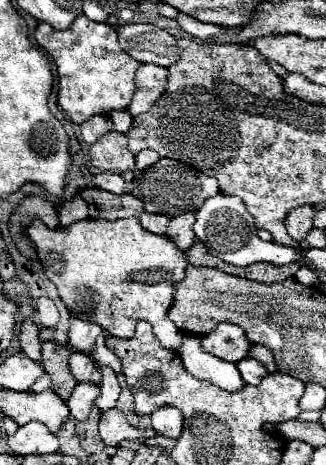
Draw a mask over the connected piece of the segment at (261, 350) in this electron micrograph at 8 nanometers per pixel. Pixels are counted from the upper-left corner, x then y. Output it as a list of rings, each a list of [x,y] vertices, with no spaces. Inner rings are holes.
[[[254,344],[253,351],[249,353],[249,357],[253,357],[253,359],[261,361],[269,373],[277,373],[277,367],[275,367],[275,361],[273,361],[273,353],[271,353],[267,347]]]

